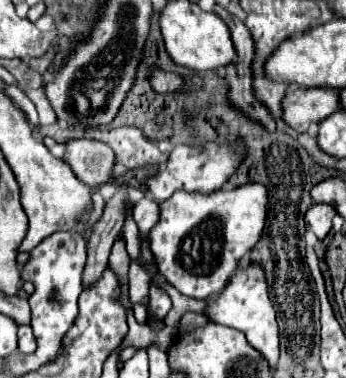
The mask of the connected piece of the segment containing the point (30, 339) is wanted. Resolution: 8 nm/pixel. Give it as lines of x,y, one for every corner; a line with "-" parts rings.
19,326
19,352
31,354
35,350
37,350
37,342
35,342
31,326

